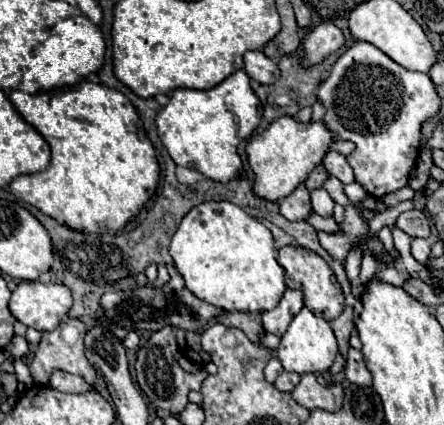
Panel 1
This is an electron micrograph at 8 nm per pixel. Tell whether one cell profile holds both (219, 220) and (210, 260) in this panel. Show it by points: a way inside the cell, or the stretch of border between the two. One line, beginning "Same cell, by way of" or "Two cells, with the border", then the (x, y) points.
Same cell, by way of (209, 260)

